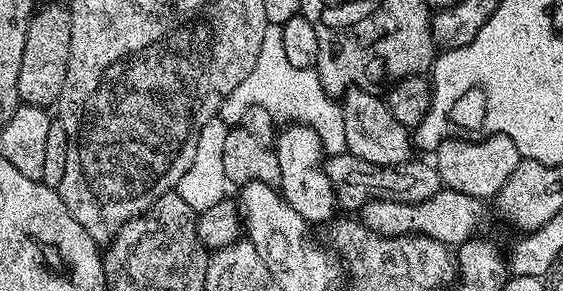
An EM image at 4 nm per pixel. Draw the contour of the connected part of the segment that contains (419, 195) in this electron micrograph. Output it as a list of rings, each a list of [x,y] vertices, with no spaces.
[[[350,154],[328,155],[325,160],[325,171],[340,209],[359,210],[371,200],[396,200],[420,204],[425,202],[425,198],[433,198],[433,194],[437,194],[441,187],[439,171],[434,163],[422,164],[417,158],[407,159],[397,165],[371,165]]]

